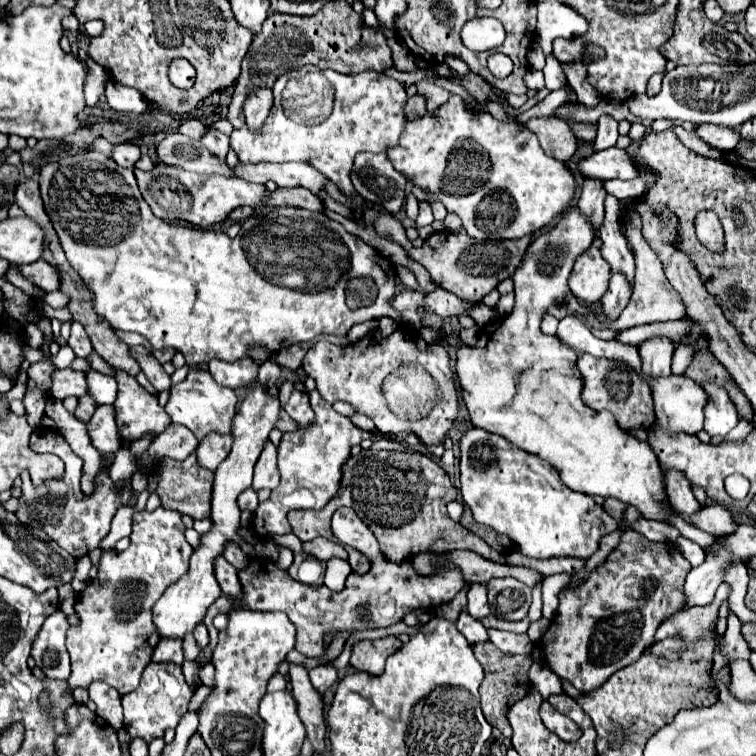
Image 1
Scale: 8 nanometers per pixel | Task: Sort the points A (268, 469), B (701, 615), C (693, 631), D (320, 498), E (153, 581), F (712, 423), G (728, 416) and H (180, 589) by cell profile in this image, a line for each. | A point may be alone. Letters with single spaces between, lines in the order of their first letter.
A
B C
D
E
F G
H

